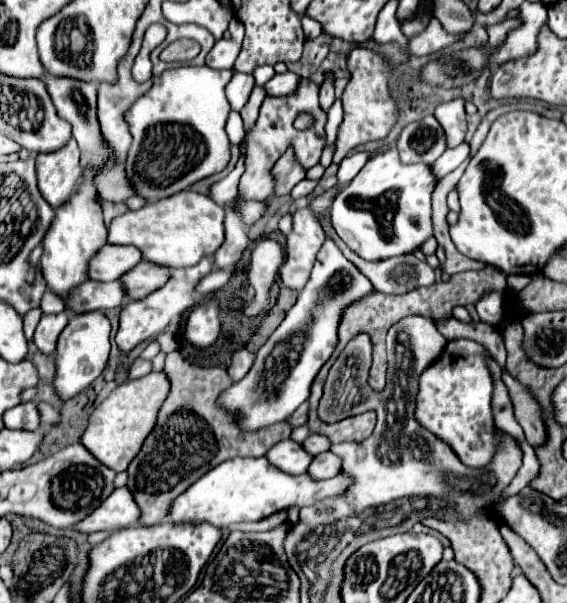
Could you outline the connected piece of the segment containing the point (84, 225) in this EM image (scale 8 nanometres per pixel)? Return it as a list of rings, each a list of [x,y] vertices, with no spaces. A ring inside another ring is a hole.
[[[85,168],[83,172],[85,172],[85,182],[81,186],[81,192],[77,192],[75,200],[69,200],[69,204],[55,210],[55,220],[43,240],[41,270],[45,276],[47,288],[63,300],[67,300],[69,292],[75,286],[89,280],[89,262],[107,244],[107,228],[103,224],[101,206],[97,200],[97,192],[93,188],[95,170]]]

